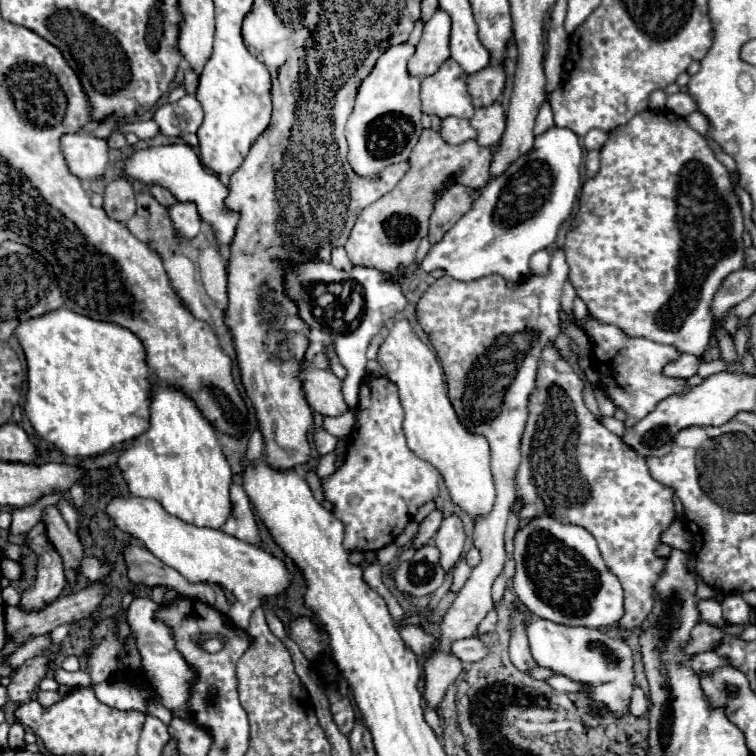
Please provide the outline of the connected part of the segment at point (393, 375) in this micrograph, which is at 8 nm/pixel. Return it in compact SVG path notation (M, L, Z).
M406 318L394 320L388 324L388 328L390 332L380 344L376 360L380 362L386 376L398 388L402 408L404 408L402 430L404 430L408 448L416 456L420 456L422 460L428 460L440 470L452 500L458 506L462 506L472 518L488 514L496 498L496 490L490 474L488 442L484 440L484 436L466 432L464 426L458 422L458 416L448 400L448 388L446 388L442 366L436 360L434 350L416 336L410 322Z

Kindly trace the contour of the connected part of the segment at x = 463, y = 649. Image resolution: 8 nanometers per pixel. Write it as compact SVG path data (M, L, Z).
M466 638L466 640L454 640L454 644L450 644L450 650L454 656L458 656L458 660L462 660L464 664L472 664L482 660L488 650L486 646L480 642L480 638Z

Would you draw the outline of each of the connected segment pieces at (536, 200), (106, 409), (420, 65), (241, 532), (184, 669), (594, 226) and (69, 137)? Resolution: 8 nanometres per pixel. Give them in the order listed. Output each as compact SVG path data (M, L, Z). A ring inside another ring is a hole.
M550 128L536 138L526 156L514 160L502 176L492 178L486 188L480 190L470 212L466 212L442 240L430 246L416 268L398 268L398 276L444 270L444 274L462 282L488 274L500 274L514 284L526 280L530 276L530 256L554 242L560 224L572 212L574 194L580 190L580 162L582 146L578 136L566 128Z
M58 308L46 312L46 316L22 322L16 328L16 336L28 362L28 392L23 409L40 438L54 444L66 456L92 458L146 432L150 426L150 386L154 376L146 366L142 342L128 328Z
M436 10L434 16L424 24L416 52L408 62L408 72L414 76L434 74L444 60L450 58L450 16L444 10Z
M232 482L230 486L230 502L232 502L230 518L226 520L226 524L222 524L220 530L248 544L258 544L260 536L258 536L258 526L256 526L256 518L252 512L252 504L244 488L236 482Z
M134 598L126 612L126 624L130 624L130 630L136 642L136 648L142 656L142 668L146 674L146 692L158 702L162 702L166 708L172 710L174 716L180 716L182 720L188 720L184 716L186 704L190 698L190 684L194 680L194 670L188 666L188 662L182 658L182 654L174 648L174 636L172 630L164 622L156 622L154 614L160 608L160 604L152 602L150 598Z
M668 108L662 110L646 110L634 116L630 122L624 126L614 128L608 134L608 144L602 146L600 150L600 172L584 182L582 196L580 196L580 210L574 218L576 228L566 234L564 250L566 250L566 260L570 266L570 282L576 290L576 296L586 304L588 316L602 322L602 324L614 324L626 336L640 336L648 338L658 344L670 344L678 348L680 354L694 354L696 358L702 358L708 344L710 344L710 330L712 330L712 316L710 316L710 304L720 288L722 280L744 266L744 246L742 246L742 232L744 232L744 222L742 222L742 210L740 202L732 190L728 170L716 160L712 148L708 146L706 138L692 130L686 120Z
M66 134L62 136L62 154L70 172L80 180L98 180L104 176L108 164L106 140L90 134Z

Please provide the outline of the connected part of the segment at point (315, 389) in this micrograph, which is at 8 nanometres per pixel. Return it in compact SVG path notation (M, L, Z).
M306 368L302 376L302 390L312 410L322 416L340 416L348 410L342 390L342 382L330 370Z

